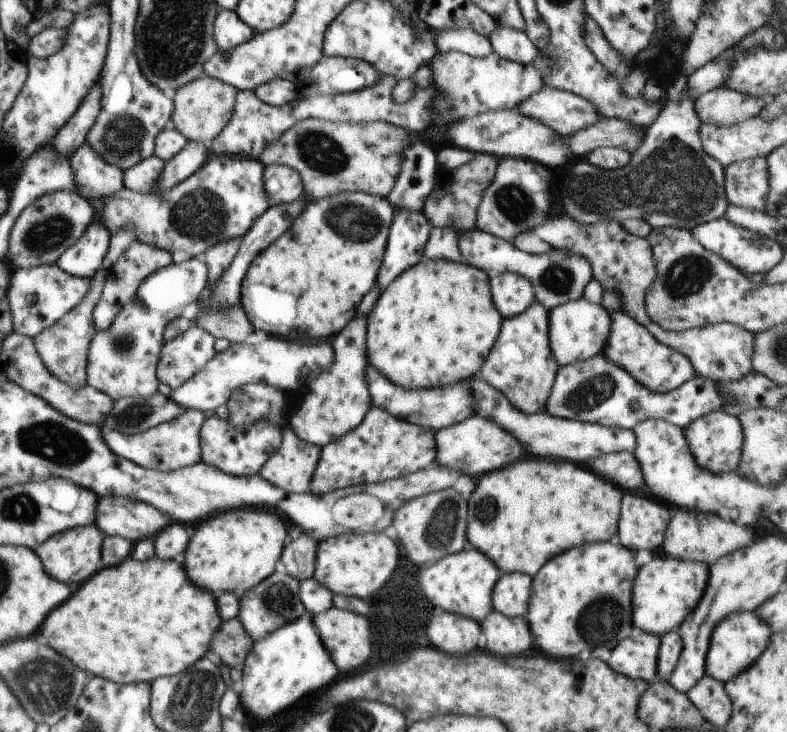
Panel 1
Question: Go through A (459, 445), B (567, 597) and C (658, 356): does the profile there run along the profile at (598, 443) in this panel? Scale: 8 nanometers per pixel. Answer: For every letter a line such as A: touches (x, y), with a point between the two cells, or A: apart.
A: touches (504, 429)
B: apart
C: apart

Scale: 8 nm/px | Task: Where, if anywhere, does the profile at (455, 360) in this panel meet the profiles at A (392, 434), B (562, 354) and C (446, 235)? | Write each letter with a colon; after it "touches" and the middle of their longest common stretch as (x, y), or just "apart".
A: apart
B: apart
C: touches (445, 258)

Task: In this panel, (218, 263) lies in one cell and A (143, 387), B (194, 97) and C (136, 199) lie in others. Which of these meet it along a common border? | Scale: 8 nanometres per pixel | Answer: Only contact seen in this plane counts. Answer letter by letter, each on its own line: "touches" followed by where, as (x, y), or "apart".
A: touches (207, 272)
B: apart
C: touches (219, 243)

